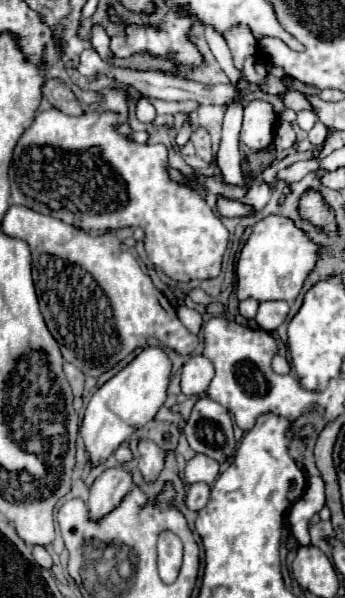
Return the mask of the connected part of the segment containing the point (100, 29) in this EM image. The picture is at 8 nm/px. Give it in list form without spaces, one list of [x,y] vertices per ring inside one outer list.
[[[94,22],[94,24],[92,24],[92,48],[94,48],[104,60],[106,60],[106,56],[108,56],[108,52],[110,52],[108,42],[110,42],[110,38],[108,38],[104,26],[100,26],[100,24]]]

